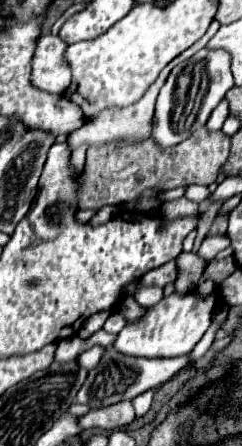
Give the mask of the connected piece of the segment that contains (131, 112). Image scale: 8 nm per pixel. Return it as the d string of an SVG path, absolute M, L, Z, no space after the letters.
M213 20L213 22L211 22L211 26L209 26L209 30L205 32L205 36L203 36L199 42L195 42L189 50L185 50L179 58L175 58L175 60L172 60L167 64L167 66L165 66L165 68L160 72L157 80L149 87L143 97L136 104L124 108L107 108L107 112L101 112L99 116L95 116L95 120L87 120L79 130L71 132L71 136L69 136L71 150L73 150L73 148L77 148L77 146L79 146L79 144L83 144L83 142L89 142L89 146L93 146L93 144L107 144L107 142L115 142L115 140L121 140L121 138L123 138L123 133L125 133L125 140L127 140L127 142L139 142L139 140L143 140L145 136L149 136L149 132L152 130L151 118L153 118L154 115L155 98L157 98L167 76L169 76L171 70L176 66L176 64L183 62L183 60L187 60L187 58L191 58L197 50L205 48L207 44L203 44L203 40L205 40L205 38L211 38L211 36L219 30L220 26L221 24L217 20Z

